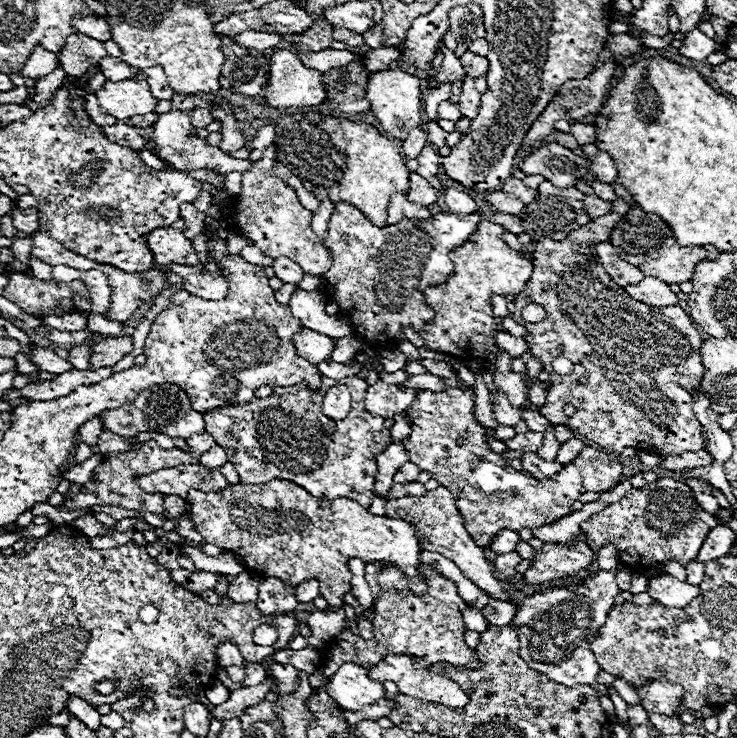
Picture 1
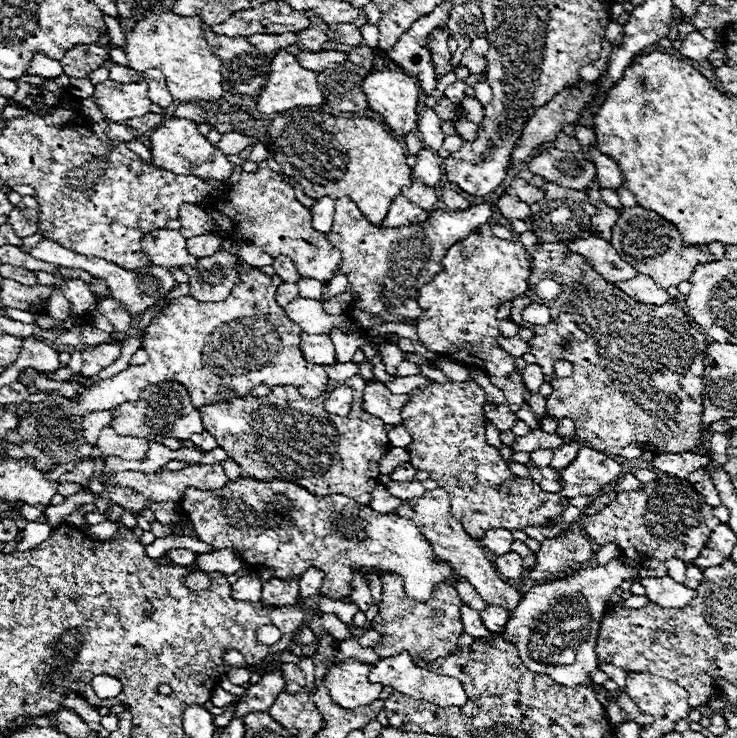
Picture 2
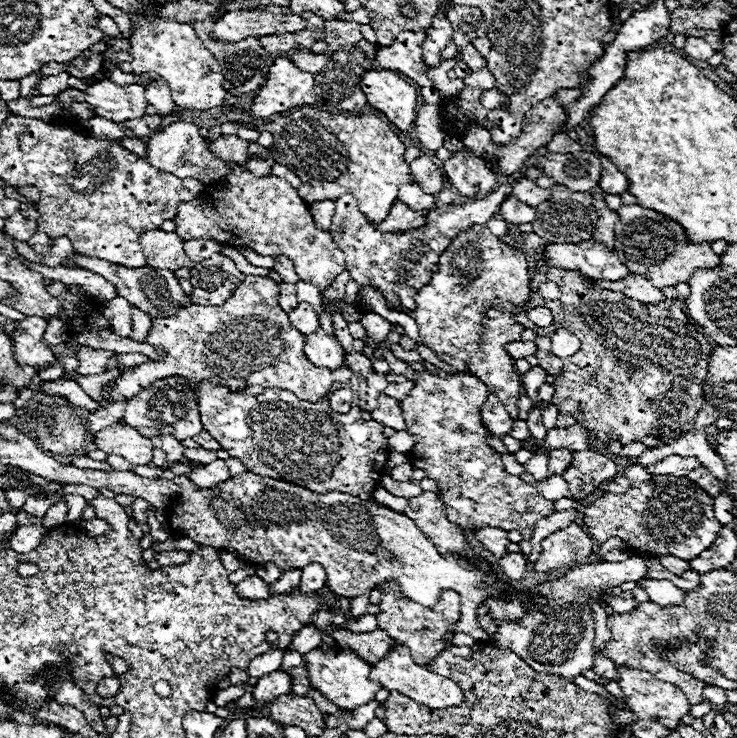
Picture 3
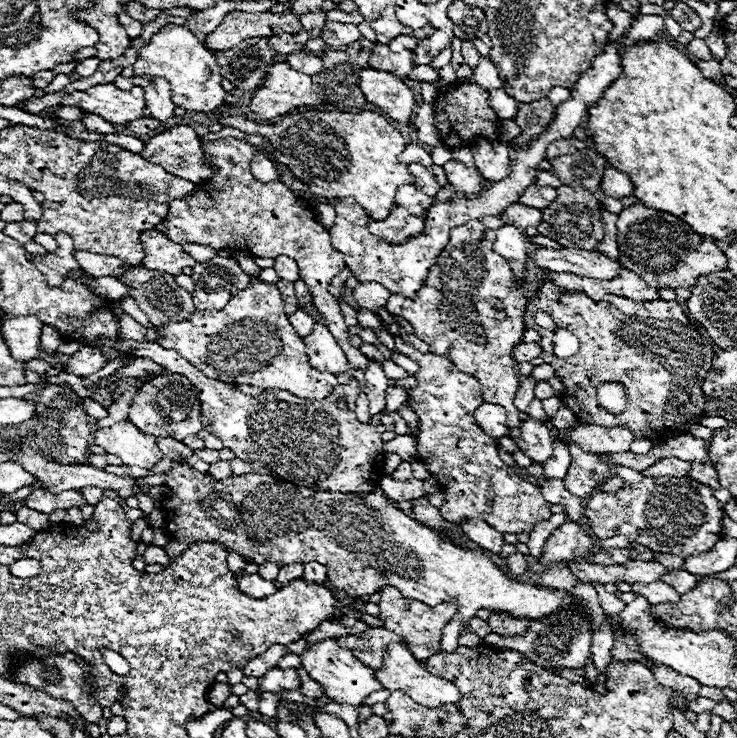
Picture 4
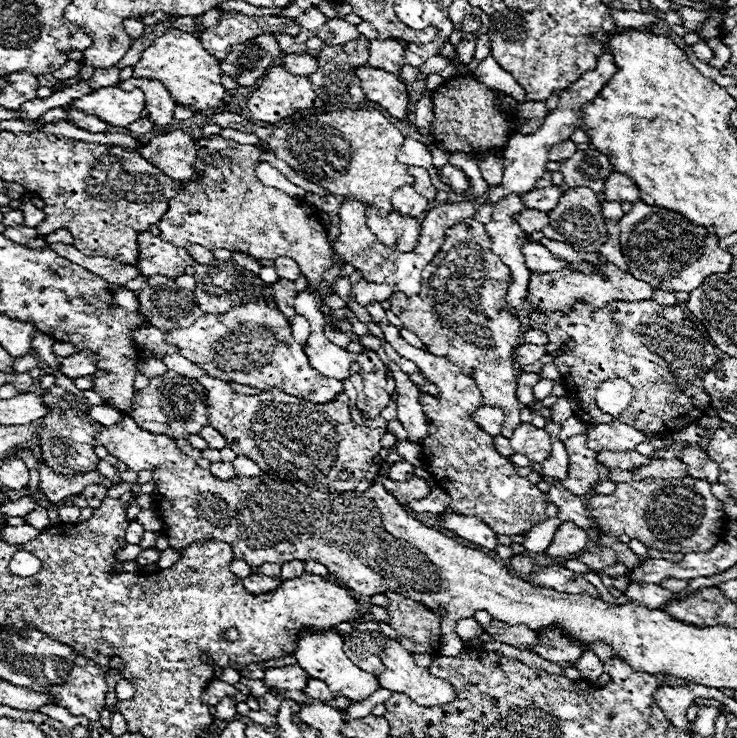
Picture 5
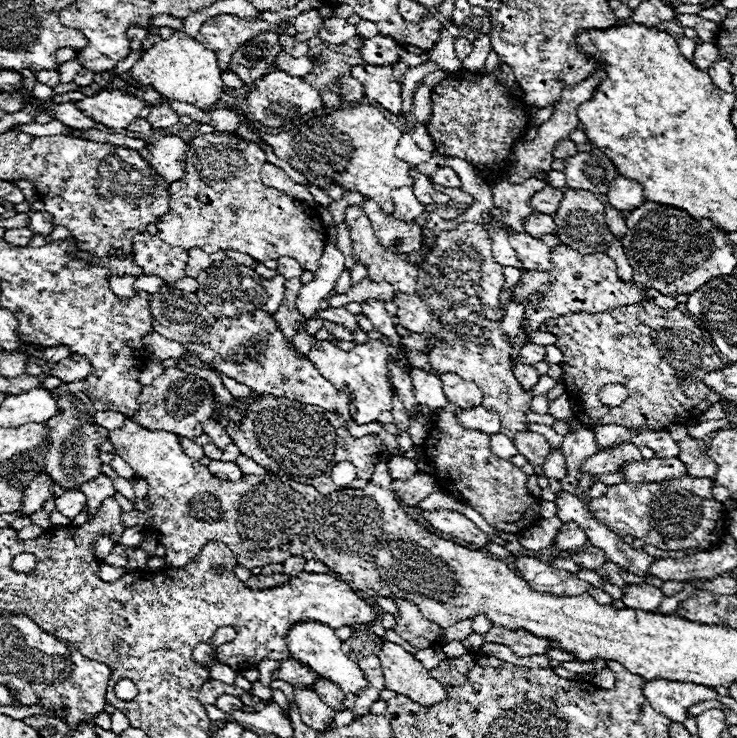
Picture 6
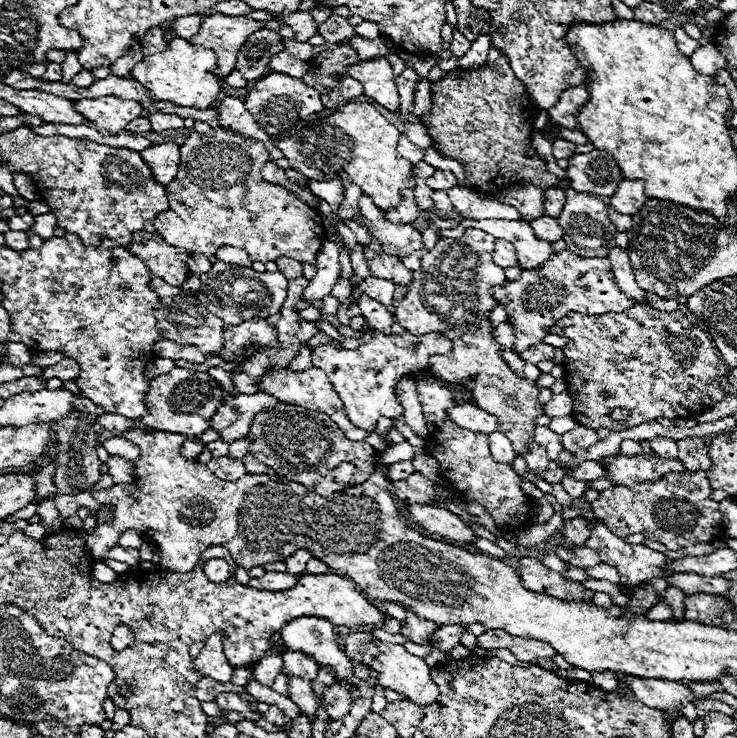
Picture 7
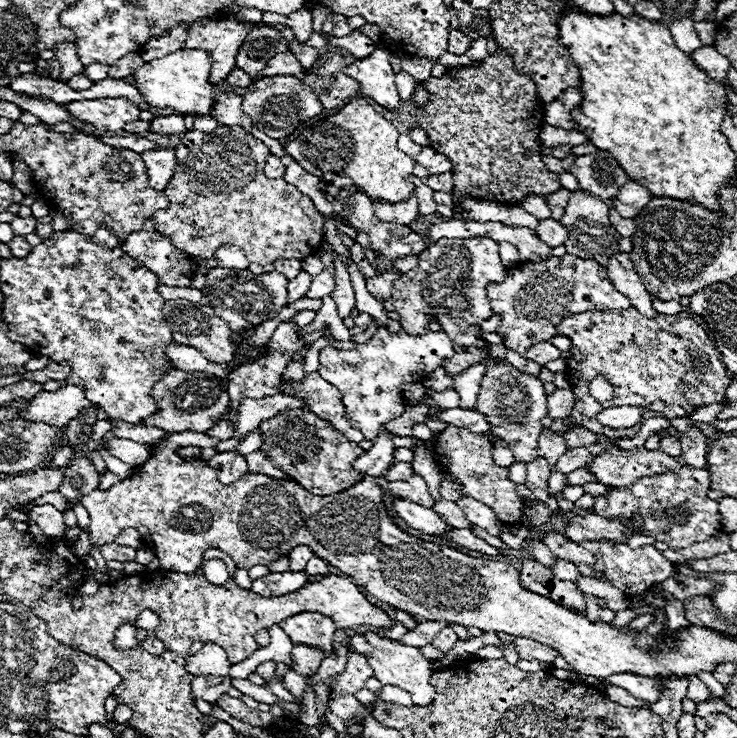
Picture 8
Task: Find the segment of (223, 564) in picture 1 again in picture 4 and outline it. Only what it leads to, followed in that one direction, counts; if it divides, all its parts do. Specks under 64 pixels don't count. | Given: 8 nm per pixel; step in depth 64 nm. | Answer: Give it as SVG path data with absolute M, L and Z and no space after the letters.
M228 552L228 558L226 558L226 564L228 564L228 570L230 572L240 572L244 566L246 566L246 560L242 556L238 556L236 552Z

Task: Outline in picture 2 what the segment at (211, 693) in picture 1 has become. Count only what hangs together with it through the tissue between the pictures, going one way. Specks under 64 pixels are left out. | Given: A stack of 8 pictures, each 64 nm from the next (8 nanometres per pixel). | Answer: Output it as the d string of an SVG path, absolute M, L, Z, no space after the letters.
M218 686L218 688L214 688L214 690L212 690L210 702L212 702L214 706L218 706L218 708L224 708L224 706L226 706L226 704L230 704L234 698L236 698L234 694L230 694L230 692L226 692L226 690L222 690L222 688Z

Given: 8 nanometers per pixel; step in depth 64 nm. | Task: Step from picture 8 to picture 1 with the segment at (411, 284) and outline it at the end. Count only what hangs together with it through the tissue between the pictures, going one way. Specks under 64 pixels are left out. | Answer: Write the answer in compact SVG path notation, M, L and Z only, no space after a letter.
M482 220L478 224L478 230L462 244L462 248L456 248L450 252L450 258L456 266L452 278L442 286L428 288L426 302L436 308L436 318L432 324L426 326L426 332L422 332L422 340L438 352L448 352L456 358L487 360L491 351L496 351L498 360L494 362L494 384L500 392L504 392L510 398L512 406L524 406L528 398L528 386L524 382L522 374L514 374L510 370L510 354L502 354L502 350L494 346L494 332L502 330L502 324L494 322L492 306L488 306L488 300L494 294L520 294L526 282L532 274L532 262L528 258L522 258L522 254L516 254L508 244L502 240L502 234L508 232L504 226Z

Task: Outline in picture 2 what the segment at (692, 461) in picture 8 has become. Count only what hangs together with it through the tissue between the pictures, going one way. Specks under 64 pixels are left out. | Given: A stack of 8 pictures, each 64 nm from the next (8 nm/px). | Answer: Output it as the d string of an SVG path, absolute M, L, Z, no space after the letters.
M702 468L694 470L694 472L688 474L686 480L694 486L694 490L698 490L698 494L704 498L704 502L710 508L716 508L720 504L720 496L718 496L718 492L714 488L714 480L708 476L708 472L704 472Z

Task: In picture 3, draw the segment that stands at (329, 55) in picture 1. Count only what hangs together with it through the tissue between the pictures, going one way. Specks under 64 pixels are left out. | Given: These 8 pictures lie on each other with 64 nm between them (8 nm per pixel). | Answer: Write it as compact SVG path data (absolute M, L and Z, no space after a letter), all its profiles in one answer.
M302 50L302 52L292 54L292 62L296 66L300 66L300 70L308 70L312 74L318 74L326 66L328 60L330 60L328 54L312 54L308 50Z

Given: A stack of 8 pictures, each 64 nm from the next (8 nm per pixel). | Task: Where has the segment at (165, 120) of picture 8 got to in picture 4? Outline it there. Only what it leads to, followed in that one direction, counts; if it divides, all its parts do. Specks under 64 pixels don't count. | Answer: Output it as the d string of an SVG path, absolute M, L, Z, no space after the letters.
M116 76L114 84L126 88L126 90L130 86L142 86L144 94L146 94L146 108L150 110L150 114L156 120L164 122L174 116L176 106L170 100L170 84L164 78L158 78L158 76L132 76L132 78Z

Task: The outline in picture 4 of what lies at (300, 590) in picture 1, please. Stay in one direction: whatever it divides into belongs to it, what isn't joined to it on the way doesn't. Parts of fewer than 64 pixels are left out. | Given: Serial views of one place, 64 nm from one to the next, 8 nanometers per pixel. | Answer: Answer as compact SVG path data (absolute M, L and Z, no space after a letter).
M310 562L304 566L304 576L302 576L306 582L314 582L314 584L324 584L328 580L326 576L326 568L318 562Z

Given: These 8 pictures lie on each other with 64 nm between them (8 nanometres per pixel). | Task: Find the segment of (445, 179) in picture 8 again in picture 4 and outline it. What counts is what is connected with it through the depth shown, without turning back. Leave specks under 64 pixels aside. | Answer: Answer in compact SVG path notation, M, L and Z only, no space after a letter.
M450 160L442 168L444 168L444 172L448 176L448 184L454 192L480 194L486 188L490 188L490 182L482 176L482 172L476 166L466 166L464 162Z

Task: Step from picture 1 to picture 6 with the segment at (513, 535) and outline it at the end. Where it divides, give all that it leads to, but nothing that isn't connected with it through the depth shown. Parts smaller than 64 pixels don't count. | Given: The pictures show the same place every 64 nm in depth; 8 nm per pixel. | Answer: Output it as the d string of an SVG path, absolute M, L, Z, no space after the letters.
M436 510L436 512L422 512L422 516L434 526L436 530L444 534L452 534L458 540L476 544L480 548L490 544L490 538L484 530L480 530L472 520L468 520L464 514L454 510Z

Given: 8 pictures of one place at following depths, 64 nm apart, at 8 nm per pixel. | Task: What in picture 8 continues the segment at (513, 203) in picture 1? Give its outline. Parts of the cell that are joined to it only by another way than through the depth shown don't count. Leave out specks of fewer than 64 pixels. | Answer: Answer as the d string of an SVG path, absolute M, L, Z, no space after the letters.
M552 218L538 220L536 234L538 234L538 238L542 238L542 242L546 242L550 248L564 244L564 240L568 238L568 232L566 232L566 228L564 228L560 222L552 220Z

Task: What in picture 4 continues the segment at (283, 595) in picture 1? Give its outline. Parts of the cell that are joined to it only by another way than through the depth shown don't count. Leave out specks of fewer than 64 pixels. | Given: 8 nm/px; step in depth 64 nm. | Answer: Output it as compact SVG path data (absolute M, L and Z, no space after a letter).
M298 564L280 568L280 574L278 574L278 578L276 578L276 588L278 588L278 590L280 590L280 588L284 588L288 582L302 578L302 574L304 574L304 568L302 568L302 566L298 566Z

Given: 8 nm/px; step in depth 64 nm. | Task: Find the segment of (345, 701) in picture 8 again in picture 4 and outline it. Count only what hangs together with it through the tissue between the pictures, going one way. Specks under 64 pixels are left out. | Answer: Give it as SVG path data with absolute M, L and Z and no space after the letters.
M298 668L298 674L300 674L300 688L298 688L298 692L304 694L306 698L322 698L322 694L324 694L322 688L318 688L312 682L312 678L308 676L308 672L304 668Z

